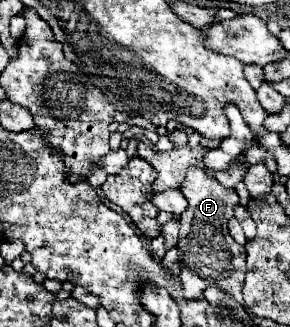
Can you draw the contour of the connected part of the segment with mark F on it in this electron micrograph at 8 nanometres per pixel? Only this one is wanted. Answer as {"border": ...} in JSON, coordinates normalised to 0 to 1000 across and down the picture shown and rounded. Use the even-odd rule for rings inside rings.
{"border":[[[697,514],[648,520],[621,587],[648,612],[648,636],[634,661],[621,661],[621,734],[614,734],[614,777],[621,777],[621,856],[634,911],[683,917],[703,911],[703,887],[731,869],[752,881],[807,881],[807,869],[841,869],[848,844],[848,795],[841,795],[841,752],[814,746],[807,734],[779,734],[786,722],[786,673],[821,624],[821,593],[807,581],[772,575],[752,550],[710,538]]]}

